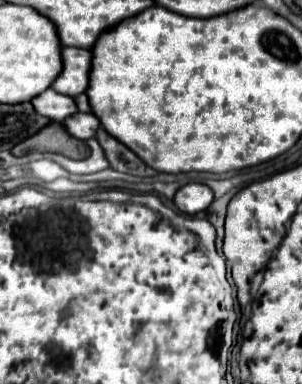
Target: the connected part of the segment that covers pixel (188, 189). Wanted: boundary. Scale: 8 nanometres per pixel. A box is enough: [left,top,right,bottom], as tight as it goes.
[173,183,213,215]

